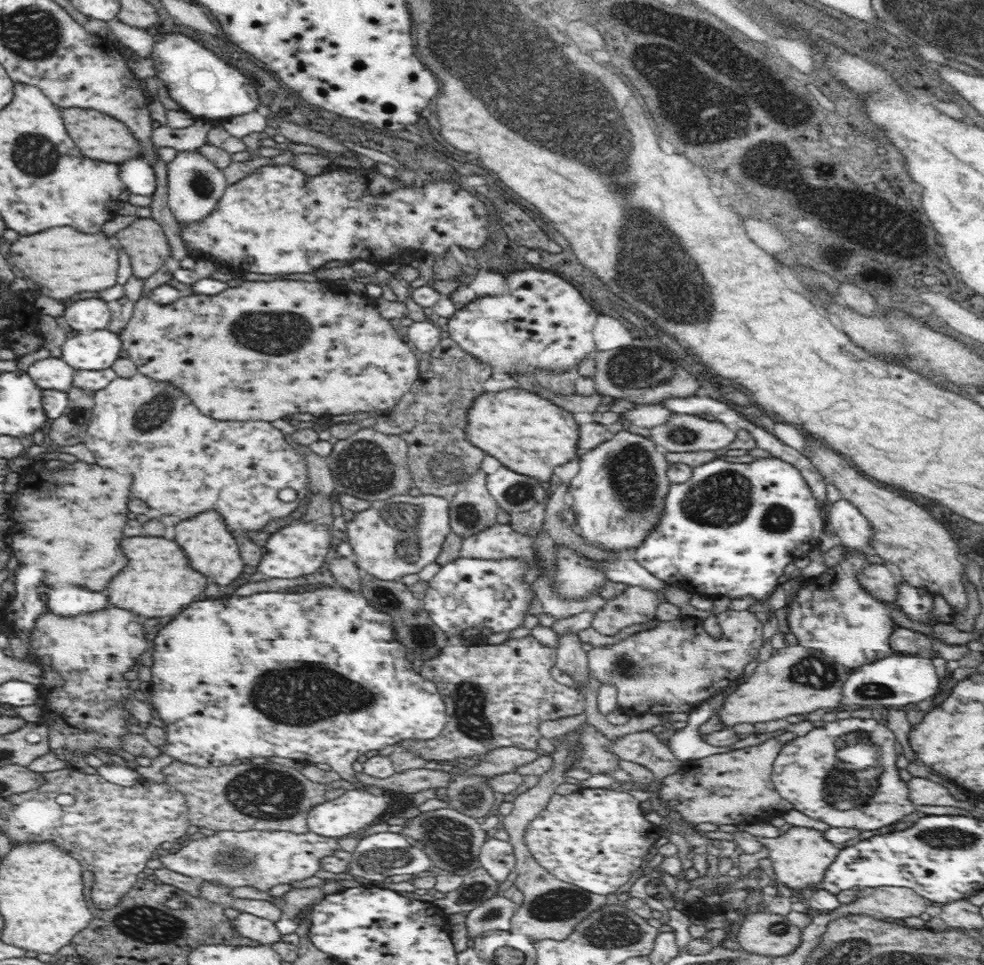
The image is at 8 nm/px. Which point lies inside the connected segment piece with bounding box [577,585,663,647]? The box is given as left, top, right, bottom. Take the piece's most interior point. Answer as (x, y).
(634, 609)

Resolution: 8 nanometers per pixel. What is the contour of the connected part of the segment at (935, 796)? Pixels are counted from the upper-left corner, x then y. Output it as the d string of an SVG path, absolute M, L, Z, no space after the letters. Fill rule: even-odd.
M912 777L907 785L908 797L914 806L956 806L958 804L946 787L930 782L927 778Z

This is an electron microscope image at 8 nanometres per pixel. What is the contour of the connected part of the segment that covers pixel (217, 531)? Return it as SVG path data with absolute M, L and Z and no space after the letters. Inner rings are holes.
M202 512L192 520L182 520L175 525L175 530L176 542L180 542L182 550L188 554L192 566L196 566L196 570L200 570L202 574L208 574L208 578L212 578L216 584L228 586L242 574L244 561L240 560L236 534L226 528L216 512Z

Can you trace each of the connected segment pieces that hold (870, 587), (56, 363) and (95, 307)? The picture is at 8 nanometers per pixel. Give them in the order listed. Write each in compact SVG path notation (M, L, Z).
M870 563L857 574L857 582L874 598L890 604L897 597L898 583L903 580L895 570L883 564Z
M60 357L37 360L27 373L41 389L60 390L68 393L73 386L75 369Z
M101 298L80 299L65 307L63 317L80 333L104 330L111 321L111 310Z

